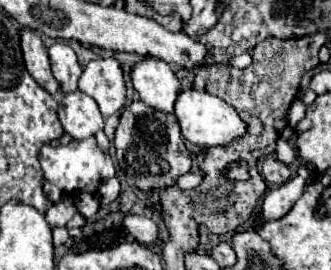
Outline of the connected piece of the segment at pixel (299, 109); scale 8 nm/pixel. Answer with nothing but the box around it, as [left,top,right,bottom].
[289,99,305,127]

